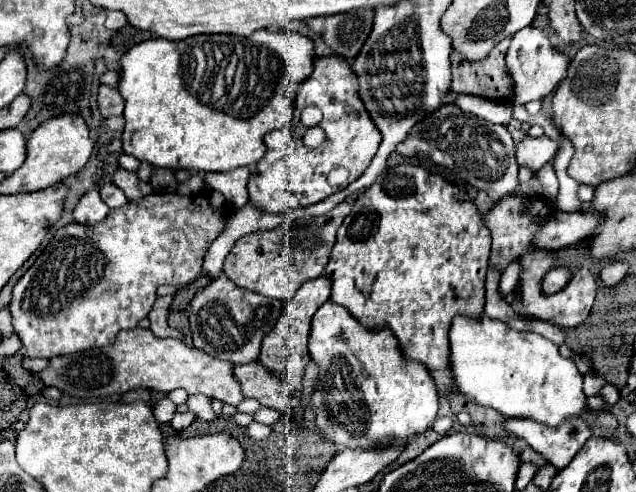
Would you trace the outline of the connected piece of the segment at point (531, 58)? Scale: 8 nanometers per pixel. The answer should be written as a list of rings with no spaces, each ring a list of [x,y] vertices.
[[[533,27],[521,29],[519,33],[513,35],[509,51],[505,55],[507,75],[513,79],[513,95],[505,97],[505,103],[507,105],[525,105],[529,101],[543,99],[565,77],[567,65],[569,65],[569,59],[551,47],[551,43],[543,31],[533,29]]]

